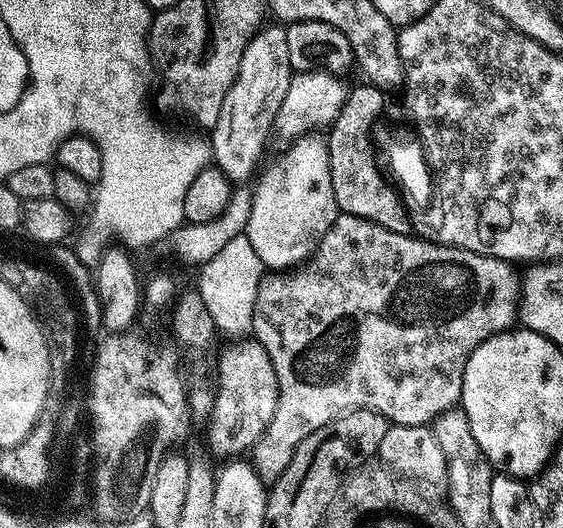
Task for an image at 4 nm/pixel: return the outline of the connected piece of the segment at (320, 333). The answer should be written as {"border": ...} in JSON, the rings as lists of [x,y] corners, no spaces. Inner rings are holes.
{"border":[[[338,214],[331,229],[319,241],[312,255],[304,263],[292,269],[277,269],[266,274],[255,293],[255,313],[253,314],[252,334],[263,345],[277,378],[277,404],[275,413],[264,433],[257,438],[251,448],[251,462],[262,483],[271,485],[287,469],[297,447],[315,429],[323,429],[331,421],[347,411],[380,411],[390,424],[429,425],[445,411],[454,410],[461,402],[463,373],[471,353],[483,341],[501,331],[510,330],[519,319],[519,275],[513,272],[514,264],[490,255],[481,255],[478,251],[468,251],[466,247],[445,243],[432,243],[429,239],[416,239],[416,234],[391,233],[370,219]]]}

